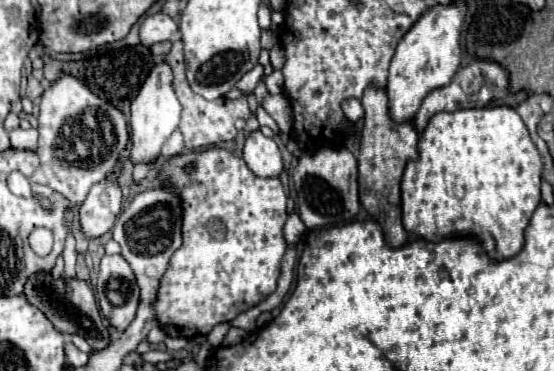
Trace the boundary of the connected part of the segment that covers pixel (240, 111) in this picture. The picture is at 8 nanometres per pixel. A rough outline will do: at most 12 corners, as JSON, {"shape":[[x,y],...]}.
{"shape":[[183,43],[165,57],[183,105],[185,147],[231,141],[235,121],[249,119],[247,97],[207,101],[185,77]]}

